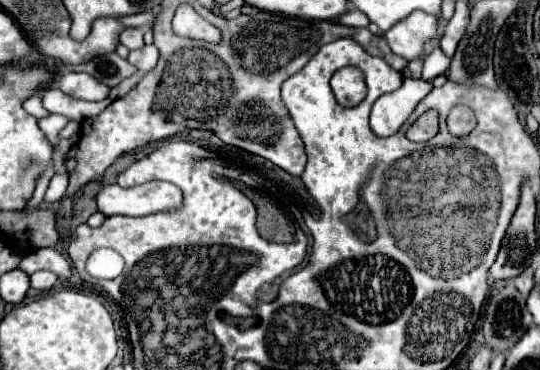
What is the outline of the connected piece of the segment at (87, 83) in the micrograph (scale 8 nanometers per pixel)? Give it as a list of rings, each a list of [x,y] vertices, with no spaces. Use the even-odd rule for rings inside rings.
[[[66,72],[60,80],[60,90],[74,98],[82,98],[90,102],[104,100],[110,94],[110,88],[106,88],[106,84],[94,80],[94,76],[84,72]]]

